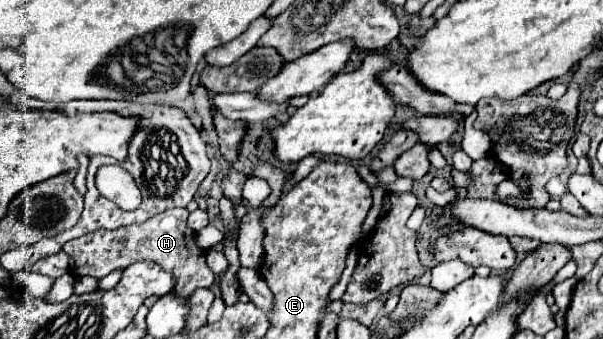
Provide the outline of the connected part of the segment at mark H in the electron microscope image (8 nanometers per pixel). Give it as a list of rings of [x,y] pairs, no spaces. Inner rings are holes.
[[[168,209],[160,215],[154,215],[142,225],[130,225],[120,229],[98,229],[86,233],[78,239],[64,243],[64,253],[70,257],[70,273],[76,277],[90,275],[102,279],[116,269],[126,269],[136,261],[150,259],[174,277],[174,295],[192,295],[200,287],[210,287],[214,283],[214,273],[206,263],[206,253],[196,245],[196,233],[186,227],[188,209]],[[92,269],[92,271],[90,271]]]

